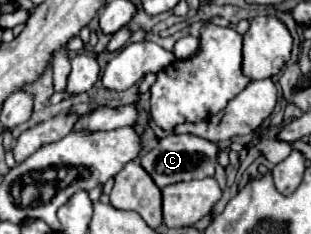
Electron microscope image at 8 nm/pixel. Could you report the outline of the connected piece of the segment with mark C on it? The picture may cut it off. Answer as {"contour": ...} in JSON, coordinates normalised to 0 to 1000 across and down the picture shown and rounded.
{"contour":[[[547,568],[527,594],[514,594],[508,620],[495,637],[482,637],[450,679],[450,705],[495,765],[495,782],[521,808],[521,799],[534,799],[547,782],[572,782],[572,774],[682,756],[695,688],[701,688],[701,628],[682,603],[662,603],[650,585],[624,585],[624,577],[559,577],[559,568]]]}

